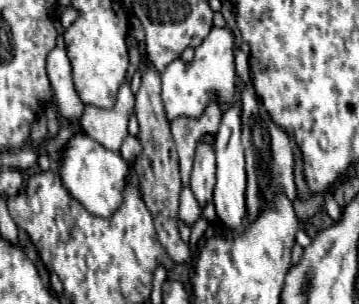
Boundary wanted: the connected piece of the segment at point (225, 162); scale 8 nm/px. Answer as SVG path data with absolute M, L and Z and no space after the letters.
M233 101L227 111L223 113L223 121L215 139L215 155L217 155L217 185L215 185L215 209L217 217L229 227L229 229L241 229L243 219L247 215L245 209L245 153L241 145L241 127L239 127L239 101Z

